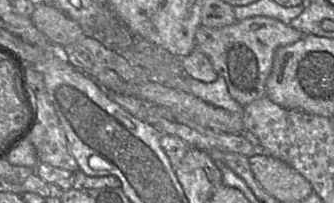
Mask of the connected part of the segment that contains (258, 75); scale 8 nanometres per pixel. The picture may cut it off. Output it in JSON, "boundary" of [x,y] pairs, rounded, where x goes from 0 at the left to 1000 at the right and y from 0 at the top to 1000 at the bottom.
{"boundary":[[[763,79],[662,138],[599,123],[584,197],[590,236],[623,281],[644,355],[674,394],[689,473],[731,532],[796,473],[793,409],[814,345],[823,246],[874,222],[910,177],[829,94]]]}

